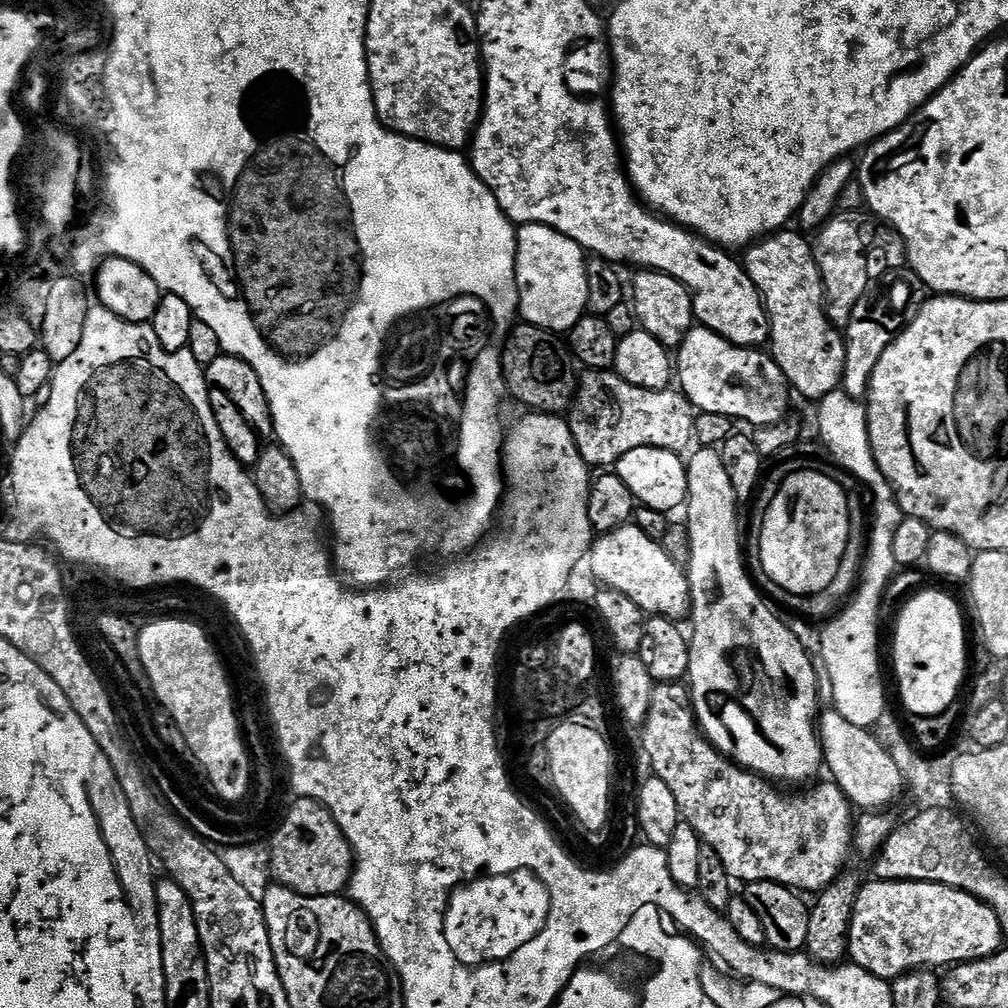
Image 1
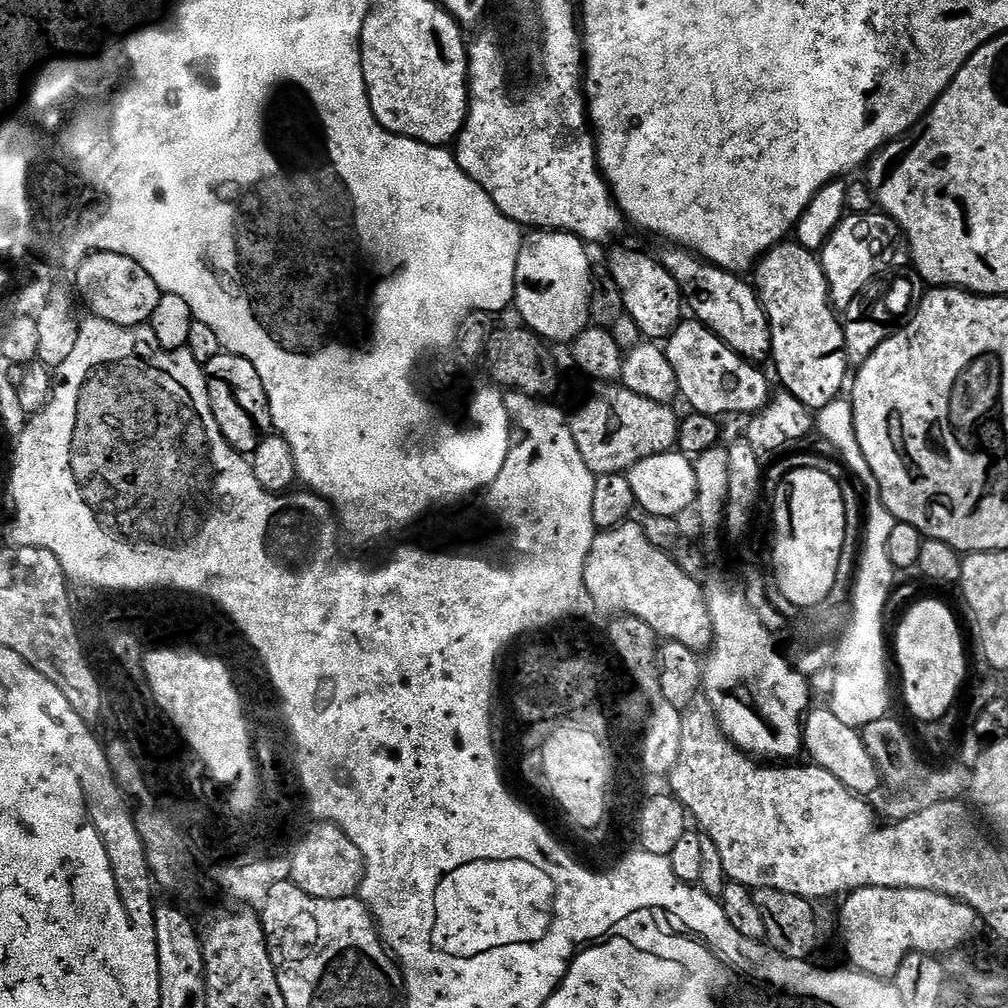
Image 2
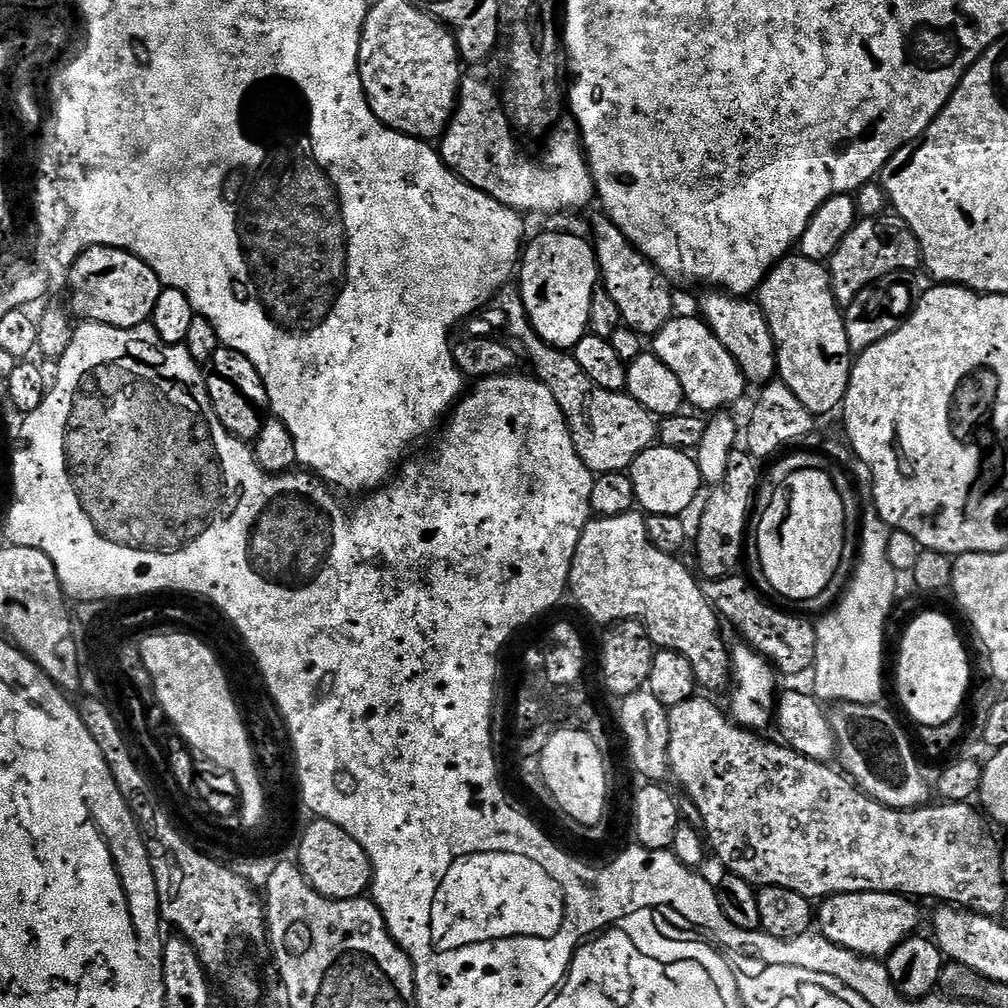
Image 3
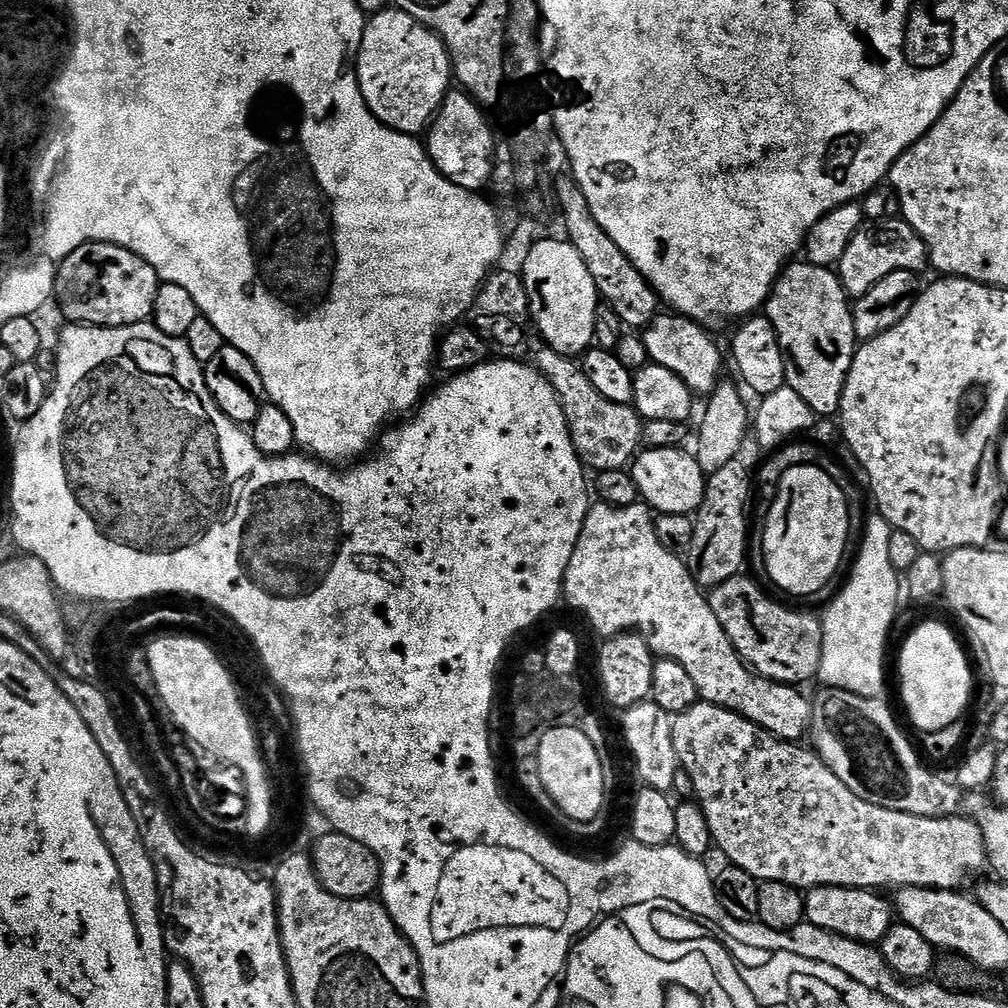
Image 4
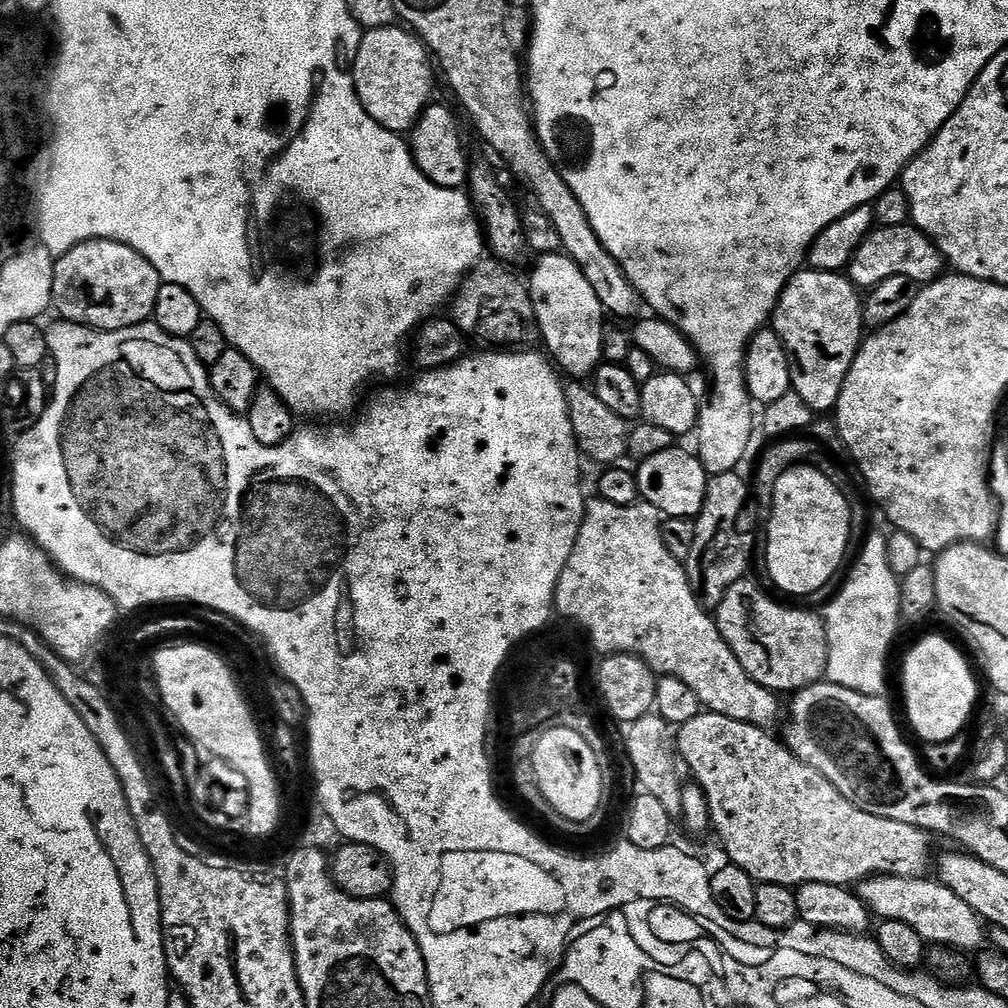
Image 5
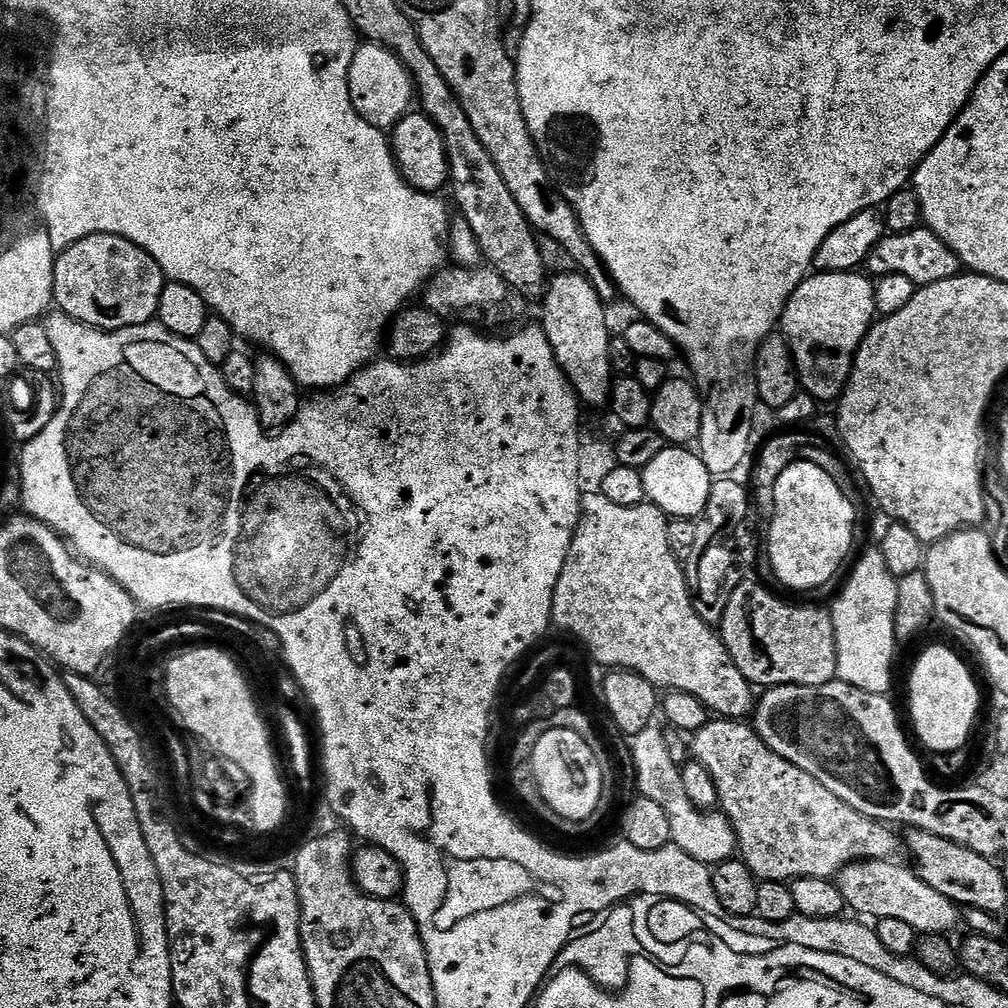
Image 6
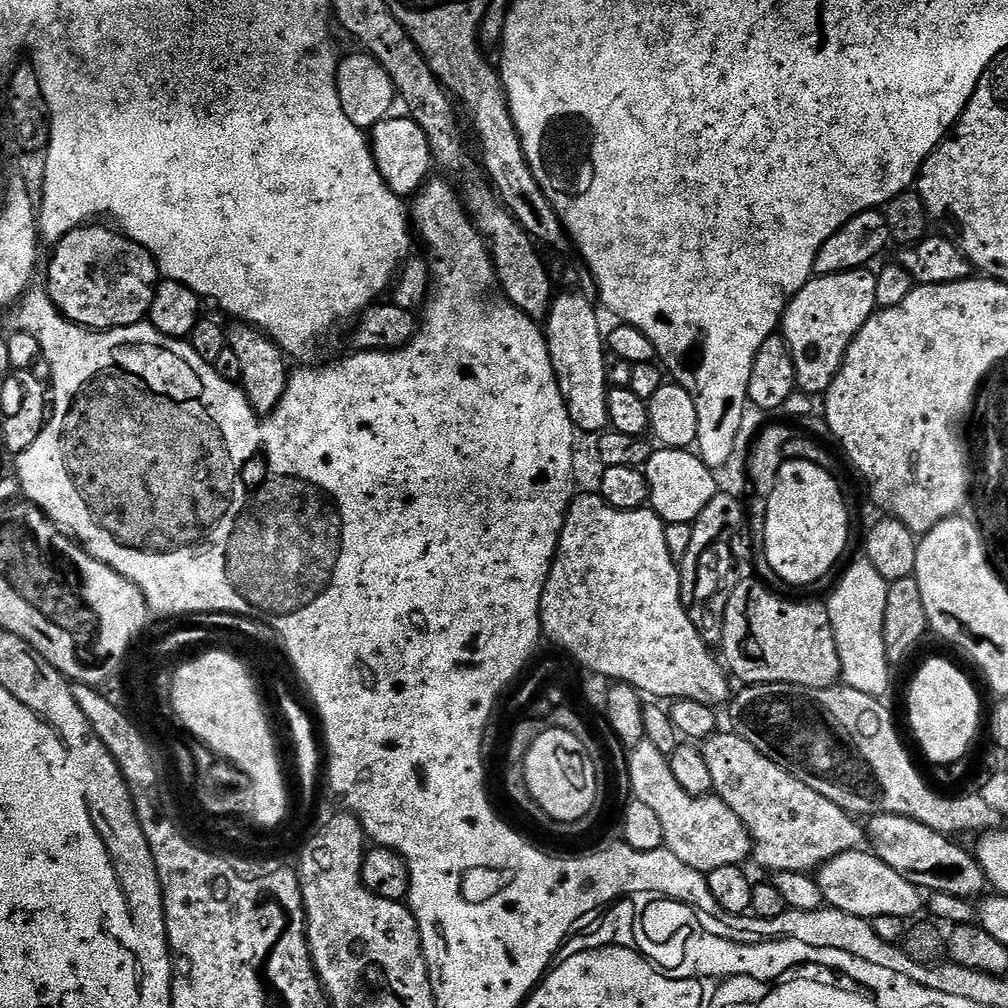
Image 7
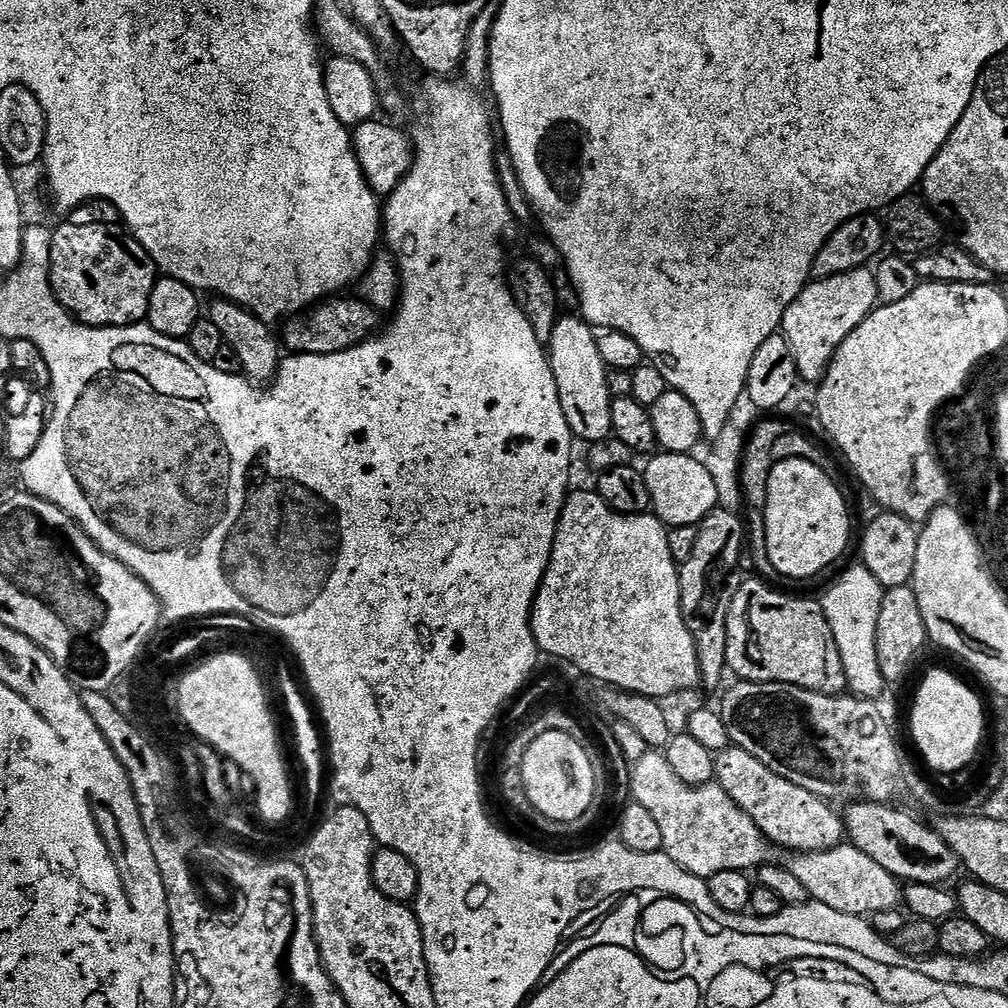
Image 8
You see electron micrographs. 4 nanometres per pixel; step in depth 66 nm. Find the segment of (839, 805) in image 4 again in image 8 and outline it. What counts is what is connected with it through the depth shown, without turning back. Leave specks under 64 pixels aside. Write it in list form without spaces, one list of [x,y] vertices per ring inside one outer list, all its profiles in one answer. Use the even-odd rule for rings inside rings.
[[[729,746],[723,752],[716,756],[716,778],[715,783],[722,786],[722,790],[726,790],[726,794],[730,794],[730,798],[734,798],[734,802],[738,802],[738,806],[746,814],[750,814],[750,818],[758,826],[758,830],[767,838],[777,849],[788,848],[789,853],[794,852],[821,852],[822,850],[830,850],[837,848],[845,839],[844,821],[839,811],[835,812],[833,805],[825,800],[822,796],[810,794],[810,790],[802,790],[802,786],[794,786],[794,782],[786,782],[786,778],[778,778],[778,774],[774,774],[774,770],[770,770],[766,766],[762,766],[762,762],[758,762],[758,758],[754,758],[754,754],[746,754],[746,750],[735,746]]]

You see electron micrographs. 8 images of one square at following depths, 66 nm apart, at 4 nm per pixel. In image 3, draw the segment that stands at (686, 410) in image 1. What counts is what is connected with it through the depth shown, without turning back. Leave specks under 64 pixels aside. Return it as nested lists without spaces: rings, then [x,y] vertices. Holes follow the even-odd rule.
[[[519,287],[501,288],[496,297],[483,309],[483,316],[490,327],[505,332],[500,334],[514,342],[521,353],[524,351],[530,363],[544,368],[538,372],[538,378],[550,390],[550,394],[554,394],[566,418],[568,429],[572,431],[576,453],[593,474],[623,472],[631,469],[638,454],[642,454],[657,443],[658,420],[652,412],[629,396],[627,391],[602,390],[602,386],[590,382],[590,377],[582,371],[582,366],[578,366],[575,355],[544,343],[544,339],[528,321],[526,306],[520,297]]]

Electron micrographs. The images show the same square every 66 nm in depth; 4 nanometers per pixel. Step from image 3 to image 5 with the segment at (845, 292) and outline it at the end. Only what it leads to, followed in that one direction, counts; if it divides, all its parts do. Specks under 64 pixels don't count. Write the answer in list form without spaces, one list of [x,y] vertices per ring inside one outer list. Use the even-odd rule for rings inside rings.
[[[911,222],[884,228],[873,227],[871,234],[862,242],[862,246],[858,246],[854,258],[846,269],[848,279],[860,290],[870,290],[886,282],[886,278],[895,276],[910,278],[917,286],[933,284],[945,275],[945,272],[946,261],[938,246],[922,229]]]

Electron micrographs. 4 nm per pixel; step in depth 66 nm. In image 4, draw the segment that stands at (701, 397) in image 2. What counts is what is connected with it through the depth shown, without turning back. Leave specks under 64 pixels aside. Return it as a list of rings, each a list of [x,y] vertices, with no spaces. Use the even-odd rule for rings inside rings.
[[[679,314],[657,315],[656,319],[643,329],[642,335],[646,342],[648,359],[658,366],[666,366],[673,374],[678,374],[682,382],[693,394],[711,394],[716,385],[721,383],[720,348],[707,336],[705,329],[695,320],[688,320]]]

